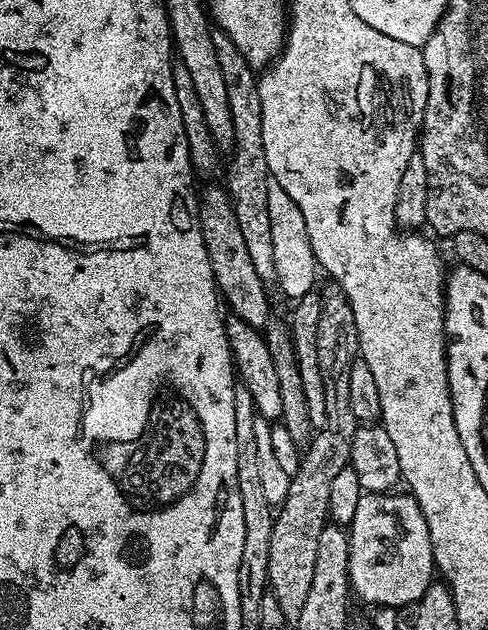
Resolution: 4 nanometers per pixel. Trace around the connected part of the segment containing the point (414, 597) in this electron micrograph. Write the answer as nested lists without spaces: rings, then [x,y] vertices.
[[[402,491],[363,492],[348,526],[350,588],[371,607],[412,605],[422,600],[436,577],[428,523],[413,495]]]

